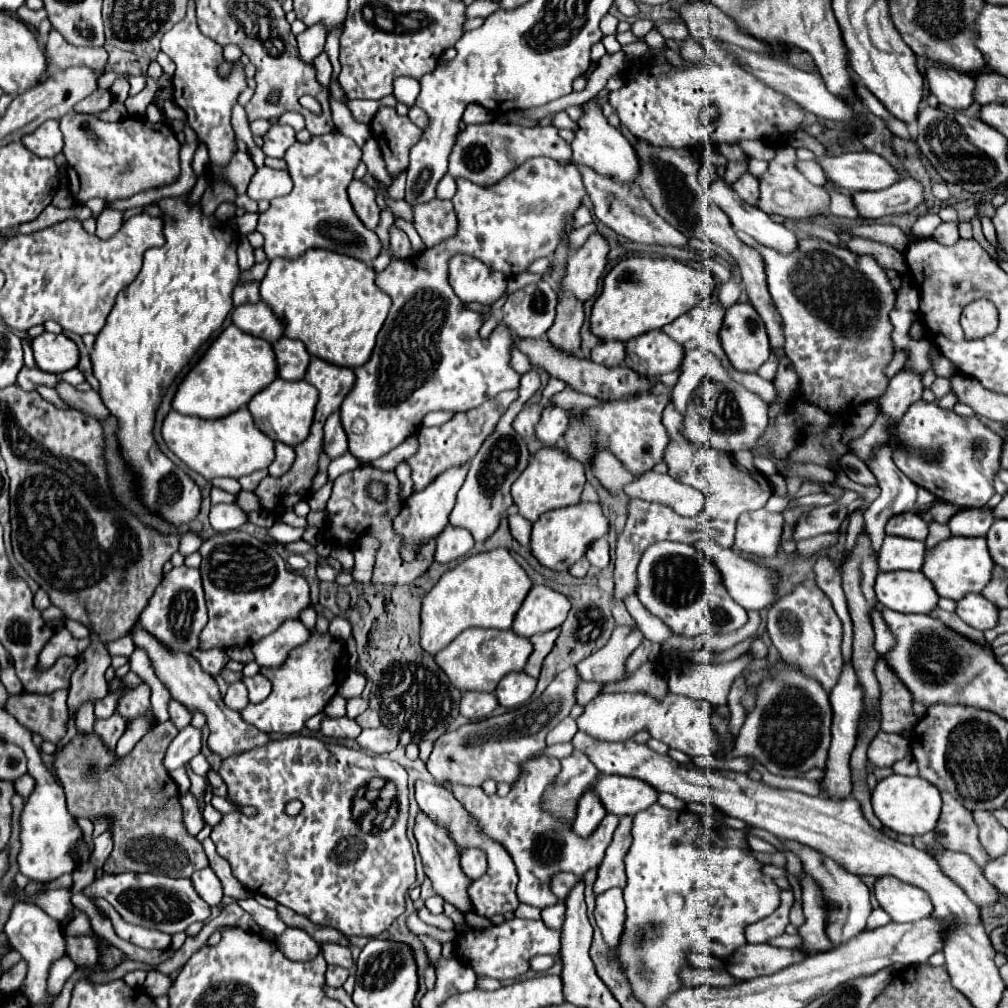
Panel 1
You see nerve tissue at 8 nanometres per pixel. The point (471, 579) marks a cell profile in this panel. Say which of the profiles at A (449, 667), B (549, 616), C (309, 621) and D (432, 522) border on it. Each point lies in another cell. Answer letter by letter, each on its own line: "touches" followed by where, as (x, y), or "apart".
A: touches (470, 628)
B: touches (520, 606)
C: apart
D: apart

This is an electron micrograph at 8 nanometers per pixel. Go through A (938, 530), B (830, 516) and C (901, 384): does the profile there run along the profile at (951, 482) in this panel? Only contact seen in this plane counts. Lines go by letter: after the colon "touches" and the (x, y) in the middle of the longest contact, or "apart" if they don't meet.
A: apart
B: apart
C: touches (903, 415)

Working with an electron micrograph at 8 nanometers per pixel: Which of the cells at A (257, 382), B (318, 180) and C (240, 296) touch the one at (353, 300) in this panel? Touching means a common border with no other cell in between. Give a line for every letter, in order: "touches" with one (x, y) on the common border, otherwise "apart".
A: apart
B: touches (327, 250)
C: touches (259, 289)

